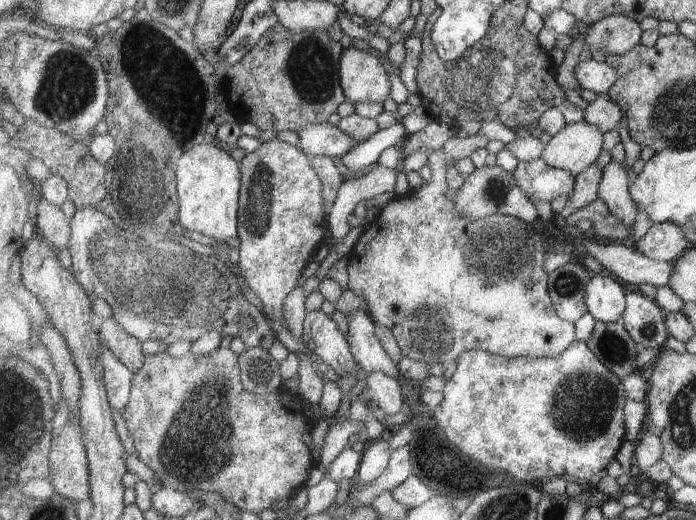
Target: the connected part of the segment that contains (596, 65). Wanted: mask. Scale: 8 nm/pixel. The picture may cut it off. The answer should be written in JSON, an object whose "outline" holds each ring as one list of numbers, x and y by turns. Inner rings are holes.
{"outline":[[593,59,576,61,574,69,581,88,592,90,597,95,608,94,609,89,619,80,617,69,606,62]]}

